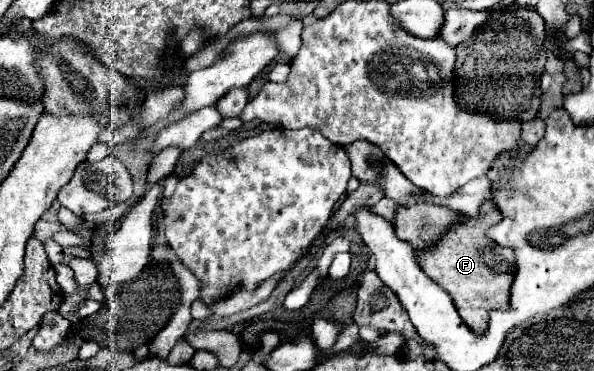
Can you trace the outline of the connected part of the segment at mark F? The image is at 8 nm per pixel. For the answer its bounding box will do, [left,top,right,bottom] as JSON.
[418,202,516,332]

